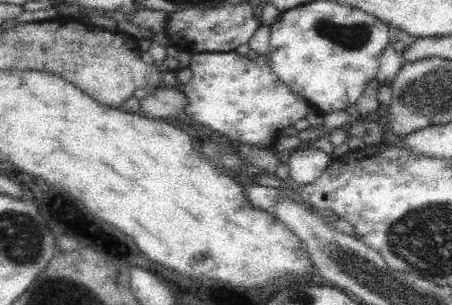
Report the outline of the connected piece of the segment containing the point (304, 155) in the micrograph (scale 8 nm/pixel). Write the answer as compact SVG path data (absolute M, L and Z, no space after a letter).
M316 145L302 150L294 150L285 164L287 164L288 176L291 177L291 180L304 186L315 182L333 159L332 154L317 149Z

